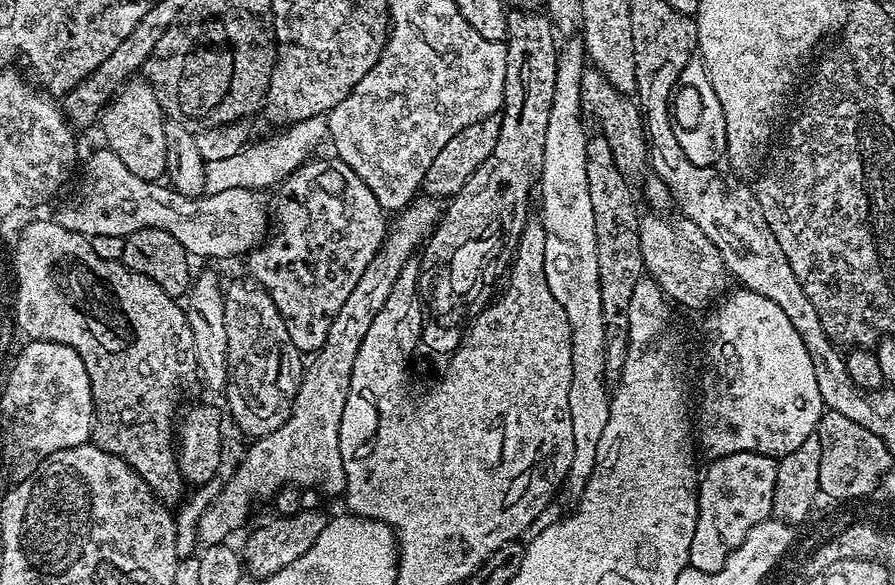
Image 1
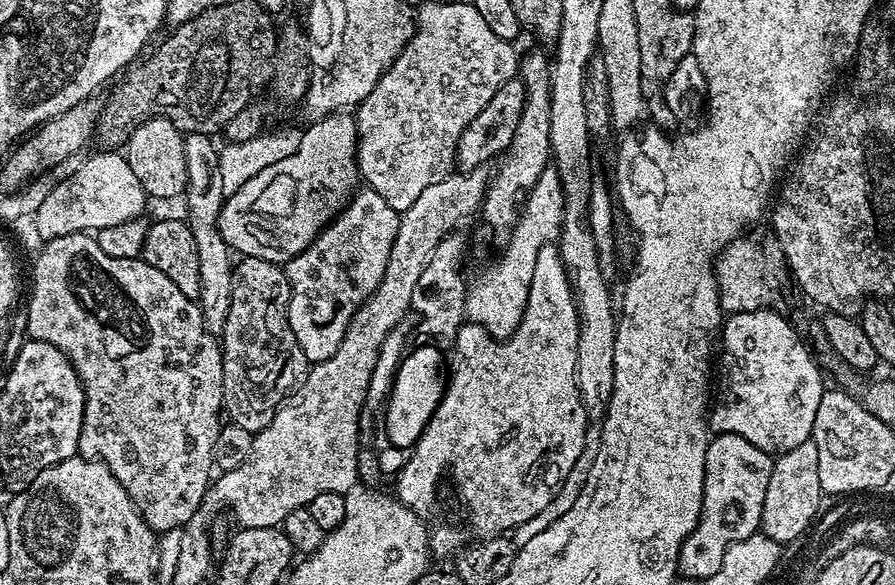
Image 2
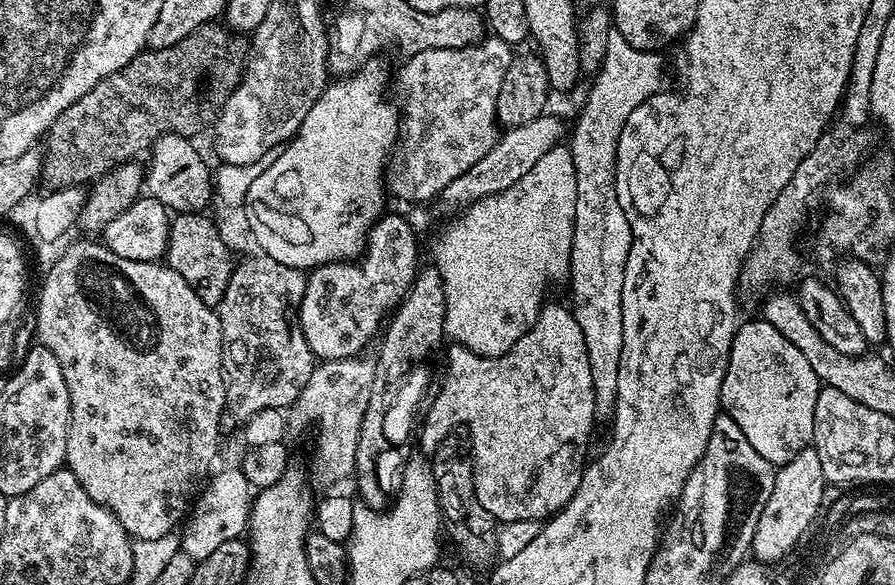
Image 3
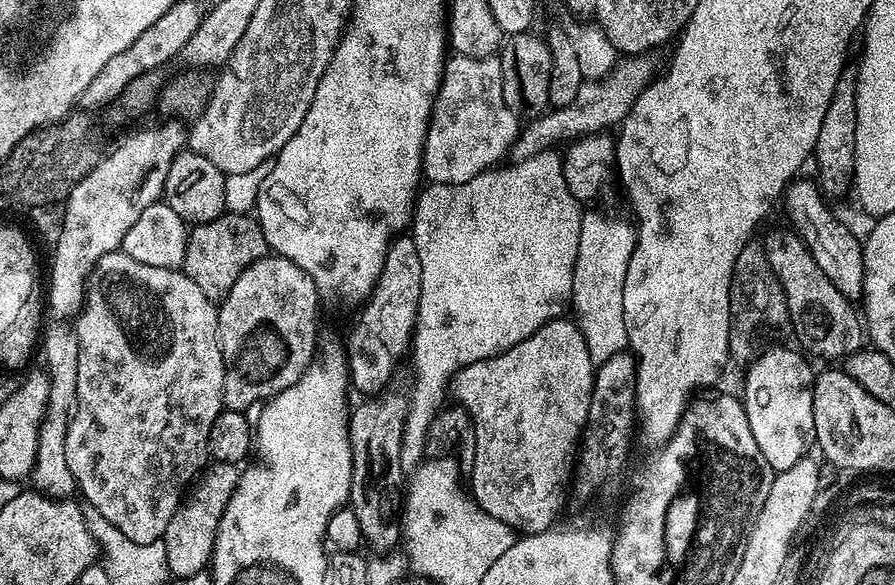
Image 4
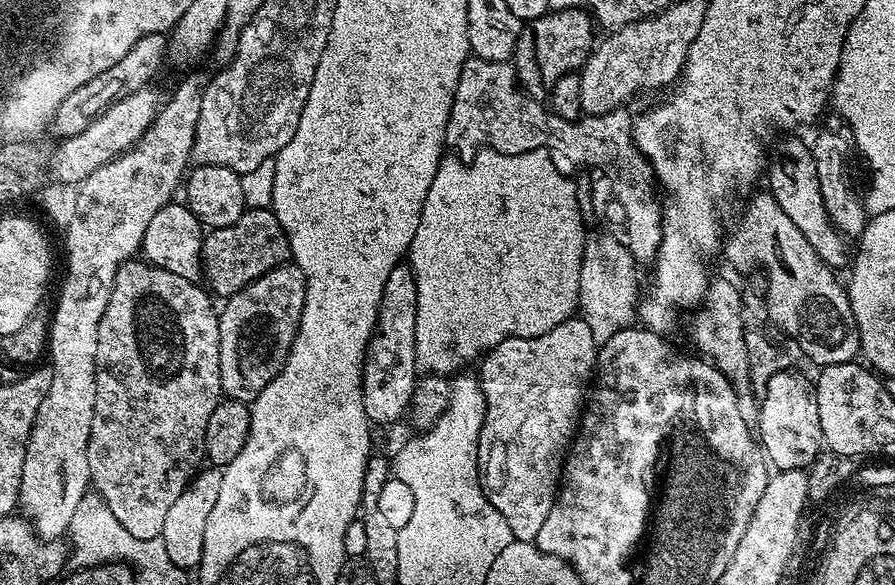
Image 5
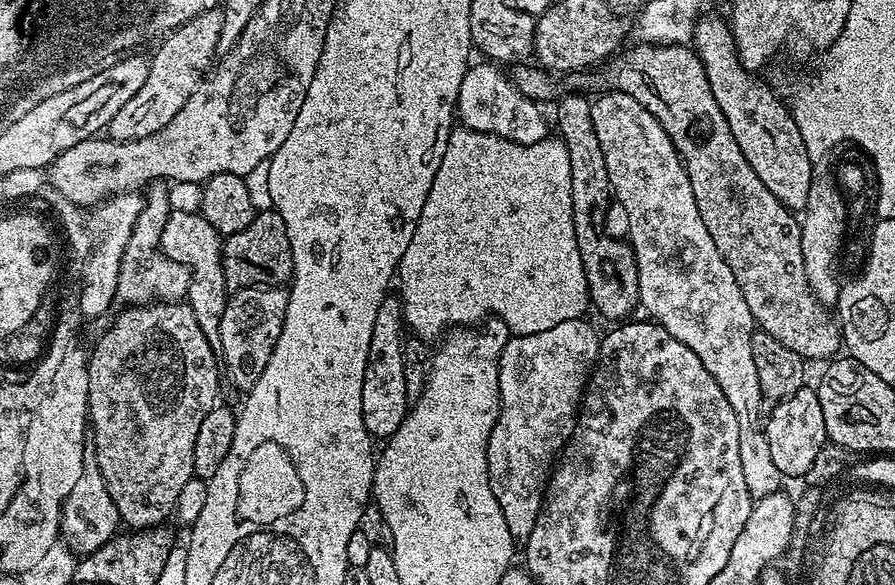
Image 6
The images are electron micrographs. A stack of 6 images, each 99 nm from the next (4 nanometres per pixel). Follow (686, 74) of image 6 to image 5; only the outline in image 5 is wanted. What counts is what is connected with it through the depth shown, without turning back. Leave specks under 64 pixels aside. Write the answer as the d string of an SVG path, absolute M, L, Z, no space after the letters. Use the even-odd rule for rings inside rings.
M761 190L761 192L758 193L757 196L745 206L744 213L740 216L740 225L738 225L737 228L729 234L729 236L727 233L726 239L723 241L722 256L723 252L725 258L728 259L729 262L736 268L752 268L755 264L757 264L757 266L764 271L764 280L768 283L768 285L764 288L764 300L768 303L768 316L773 320L771 323L775 325L775 327L779 329L783 335L790 337L794 342L798 342L801 353L803 353L807 359L809 356L809 358L816 363L816 366L823 366L825 364L850 364L861 355L860 335L856 329L856 319L854 318L852 307L848 301L847 287L845 287L841 281L839 284L839 282L836 281L837 273L833 271L833 269L829 268L828 265L824 264L822 262L822 258L818 258L818 254L814 254L814 246L810 246L810 242L806 242L806 237L802 235L802 230L798 230L798 226L794 226L793 220L791 220L790 217L783 212L782 206L778 206L778 202L774 202L771 192Z

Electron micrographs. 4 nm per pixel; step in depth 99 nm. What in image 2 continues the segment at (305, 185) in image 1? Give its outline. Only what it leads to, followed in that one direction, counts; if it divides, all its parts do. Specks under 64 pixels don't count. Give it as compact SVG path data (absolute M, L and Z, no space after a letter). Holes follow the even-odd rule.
M357 191L344 205L339 216L321 231L311 246L300 255L293 256L286 265L288 325L302 354L312 364L330 359L338 350L357 308L375 293L379 283L382 282L390 259L391 247L394 246L394 240L398 235L401 213L395 212L376 192L363 191Z

